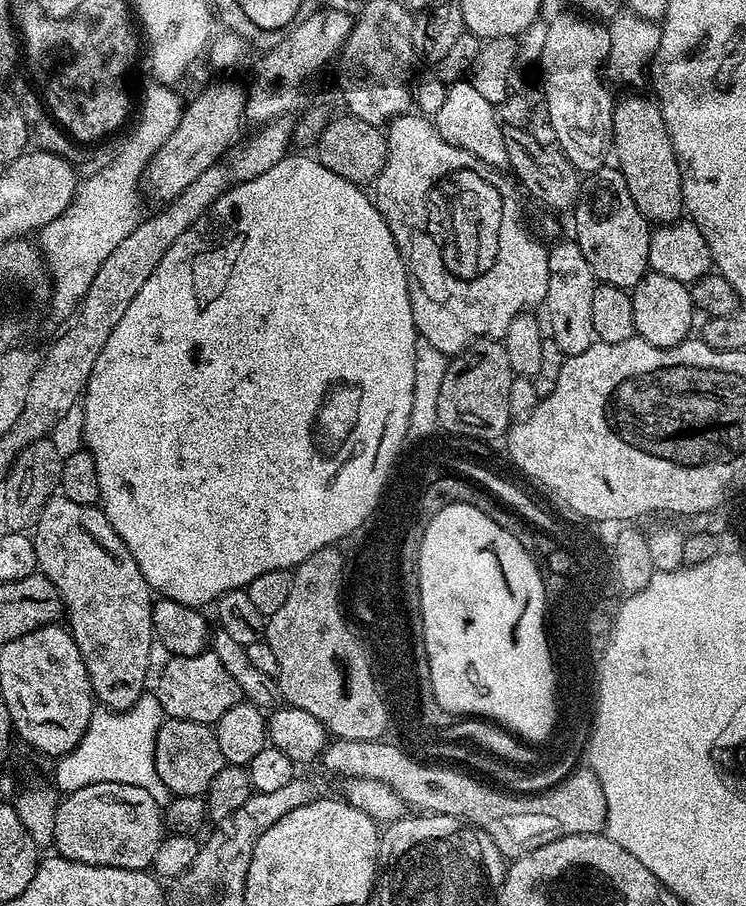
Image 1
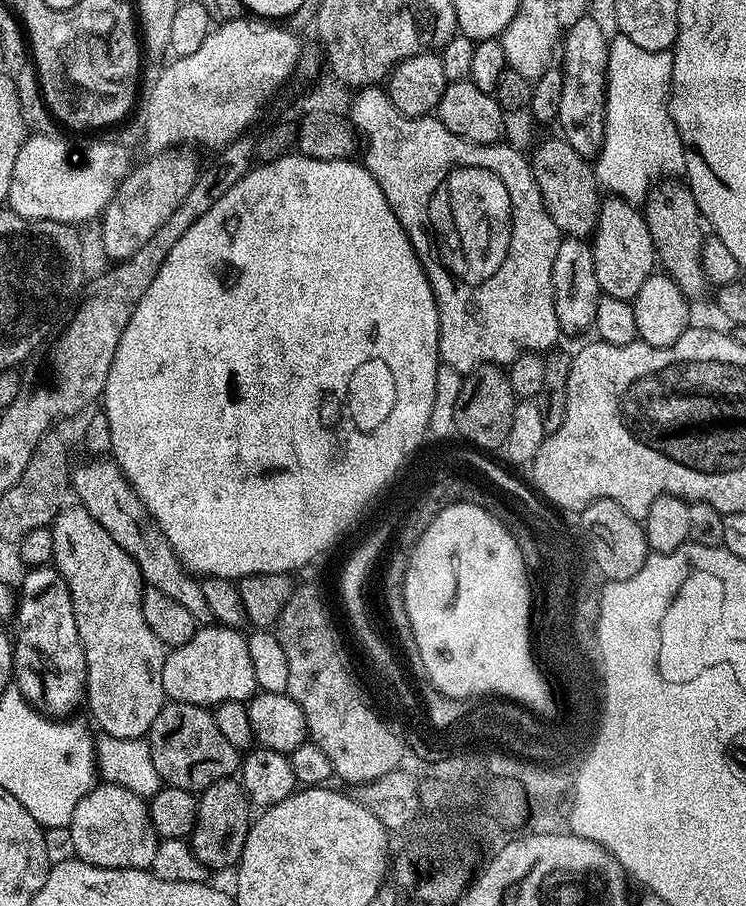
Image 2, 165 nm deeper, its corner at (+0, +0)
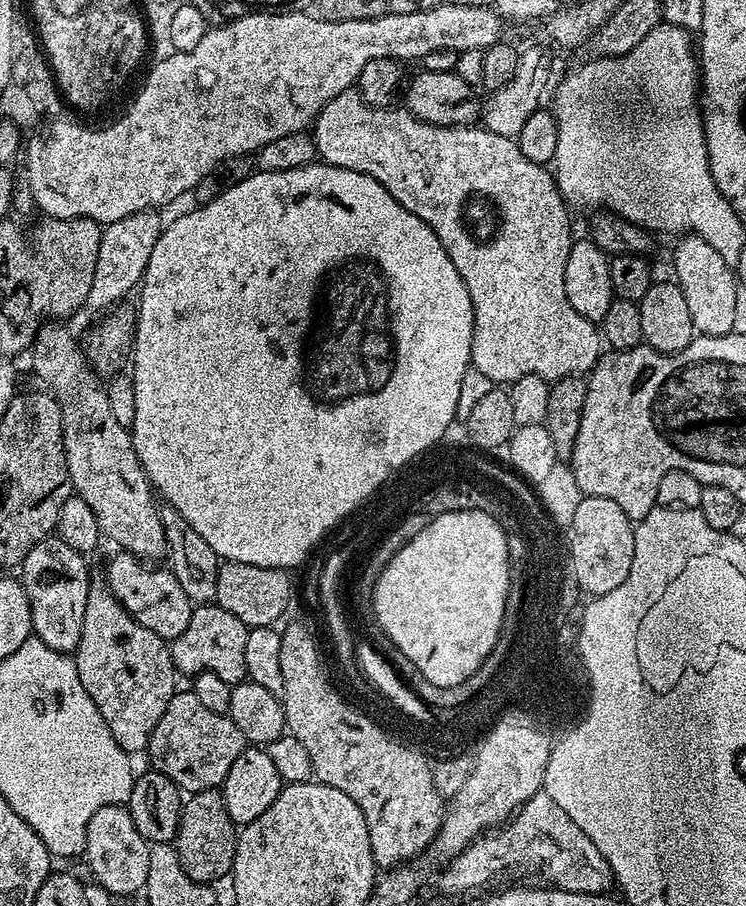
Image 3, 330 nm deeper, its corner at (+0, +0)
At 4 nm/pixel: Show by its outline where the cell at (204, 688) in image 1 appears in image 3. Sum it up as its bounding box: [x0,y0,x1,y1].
[171,602,248,684]

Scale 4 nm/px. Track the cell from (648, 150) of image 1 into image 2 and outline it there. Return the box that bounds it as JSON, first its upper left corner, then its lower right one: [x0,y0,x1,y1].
[642,178,710,302]

